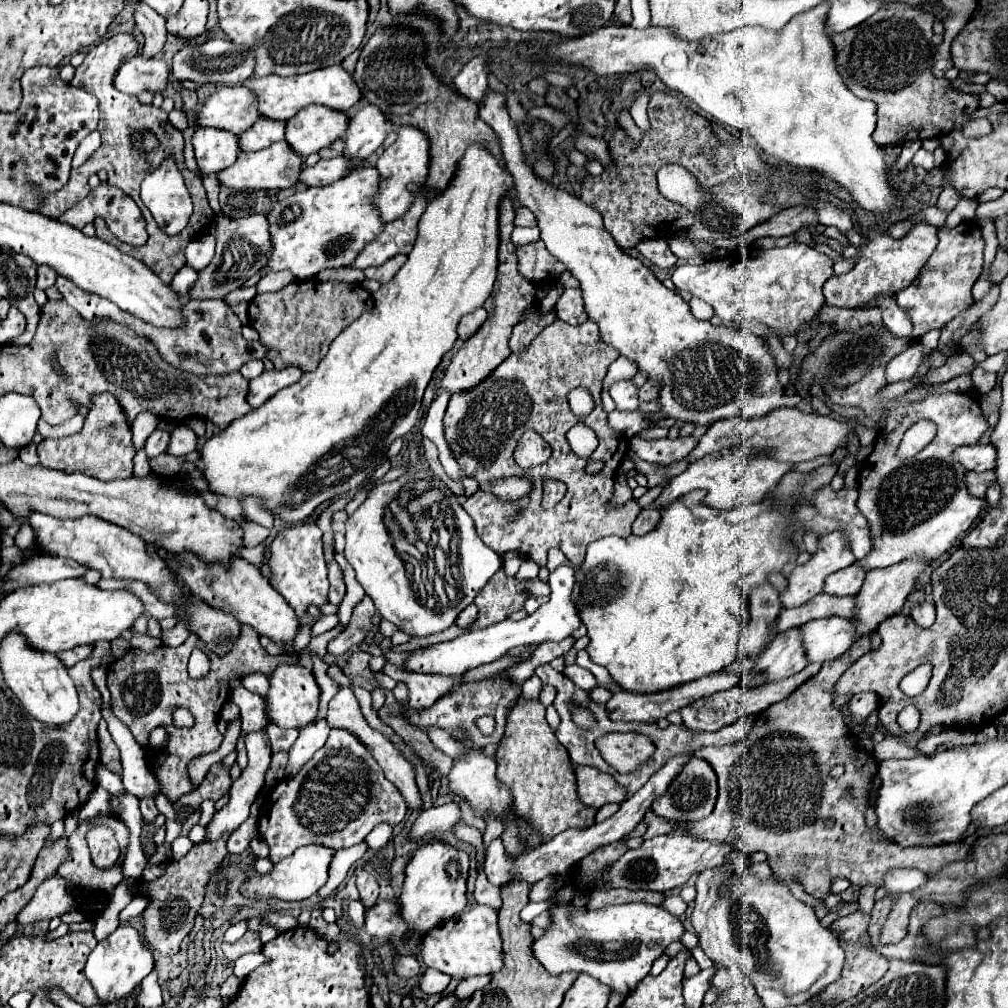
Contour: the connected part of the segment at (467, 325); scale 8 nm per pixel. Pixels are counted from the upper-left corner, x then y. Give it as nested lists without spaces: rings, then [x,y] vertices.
[[[483,307],[475,309],[475,311],[473,311],[473,313],[469,313],[467,317],[463,315],[463,319],[461,319],[461,321],[459,321],[459,325],[457,325],[457,333],[459,333],[459,337],[465,341],[469,335],[473,335],[473,333],[475,333],[475,329],[483,323],[485,315],[487,315],[487,311],[485,311]]]

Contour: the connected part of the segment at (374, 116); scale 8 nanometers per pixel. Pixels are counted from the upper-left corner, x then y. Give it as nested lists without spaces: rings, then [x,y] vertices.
[[[365,105],[357,111],[355,117],[349,119],[349,127],[345,131],[345,149],[343,155],[351,159],[369,159],[383,143],[389,131],[395,125],[389,125],[373,105]]]

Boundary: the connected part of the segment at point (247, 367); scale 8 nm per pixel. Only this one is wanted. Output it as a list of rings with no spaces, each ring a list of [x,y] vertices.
[[[249,361],[249,363],[245,363],[245,365],[239,369],[239,373],[241,373],[245,379],[255,379],[255,377],[259,377],[259,375],[263,373],[263,361]]]

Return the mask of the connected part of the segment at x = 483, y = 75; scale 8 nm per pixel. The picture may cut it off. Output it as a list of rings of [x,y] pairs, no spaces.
[[[479,55],[473,57],[451,81],[449,87],[453,93],[471,99],[471,101],[479,101],[485,91],[487,91],[487,55]]]

